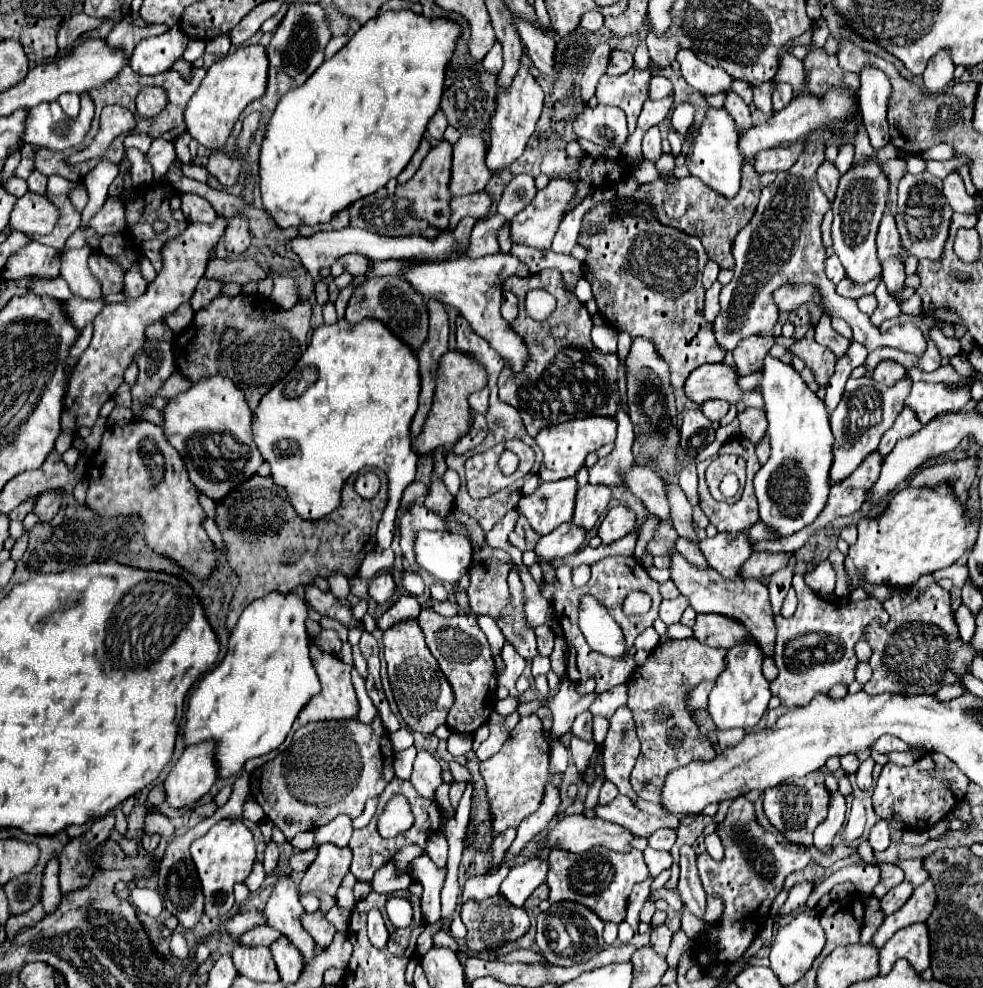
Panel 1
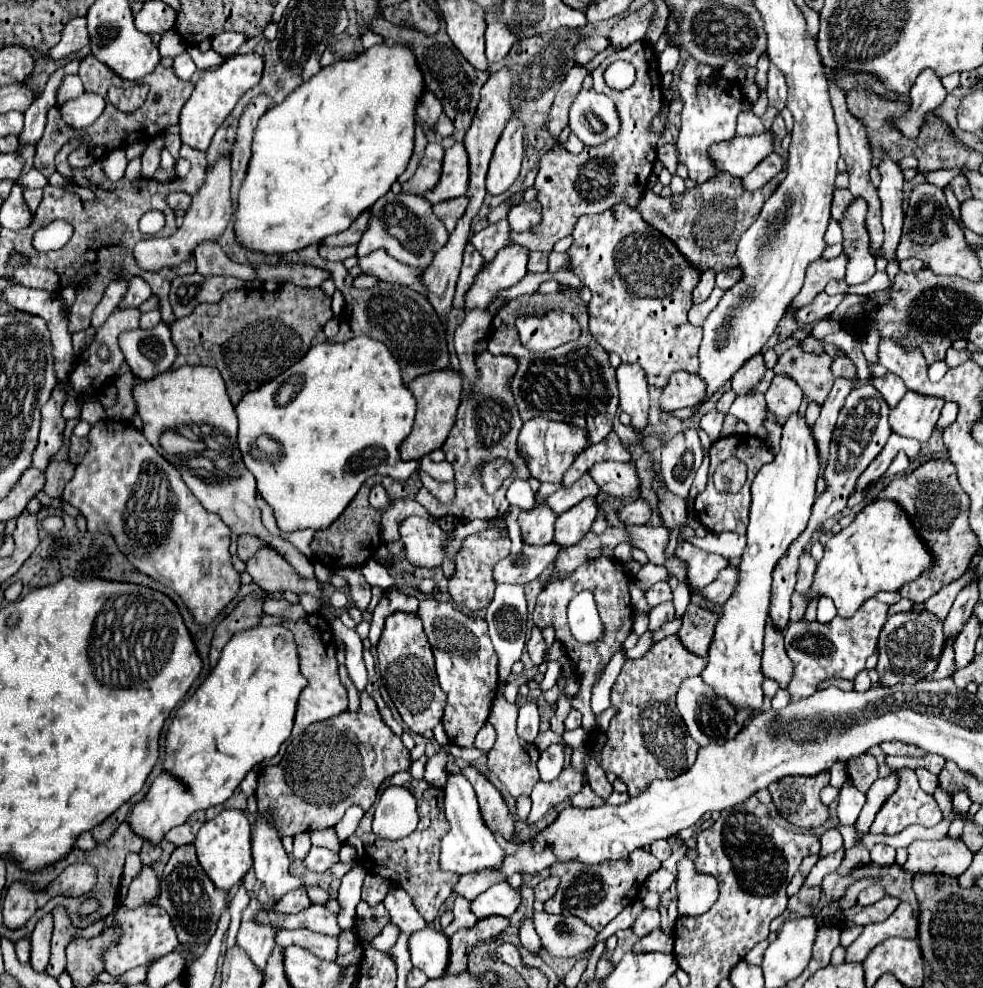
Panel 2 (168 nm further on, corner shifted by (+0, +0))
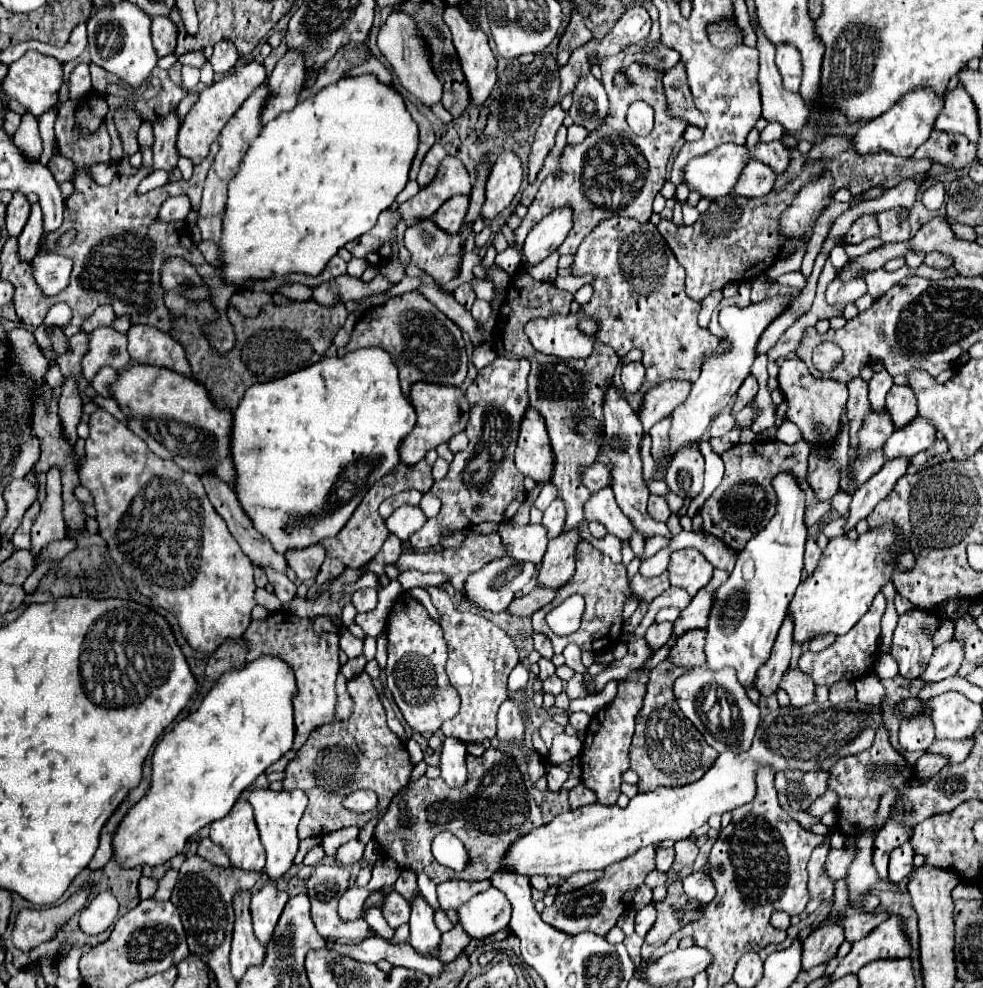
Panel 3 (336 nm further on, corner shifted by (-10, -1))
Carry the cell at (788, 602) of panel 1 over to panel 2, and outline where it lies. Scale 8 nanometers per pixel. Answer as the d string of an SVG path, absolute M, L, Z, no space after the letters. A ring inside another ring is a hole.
M891 500L869 502L855 516L849 528L843 528L827 540L809 594L803 596L794 592L791 597L790 621L797 622L803 618L813 596L829 596L835 602L837 616L851 618L865 600L873 598L877 592L899 590L901 584L915 580L925 568L929 568L927 564L933 564L933 556L929 556L927 546L915 534L915 528L901 506Z

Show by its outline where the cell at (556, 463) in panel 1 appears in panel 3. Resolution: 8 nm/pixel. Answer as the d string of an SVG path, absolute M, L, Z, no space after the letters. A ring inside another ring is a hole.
M531 407L527 409L519 429L515 465L523 475L533 477L541 485L551 481L551 473L555 467L551 439L547 437L543 415L539 415Z

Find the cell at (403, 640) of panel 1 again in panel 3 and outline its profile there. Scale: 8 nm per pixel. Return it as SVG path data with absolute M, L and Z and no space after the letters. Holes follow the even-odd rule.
M403 591L387 617L387 639L389 661L385 671L387 687L393 693L395 703L411 729L419 733L435 733L441 729L443 721L455 717L459 711L459 695L445 673L447 645L439 623L429 617L427 609L419 601Z

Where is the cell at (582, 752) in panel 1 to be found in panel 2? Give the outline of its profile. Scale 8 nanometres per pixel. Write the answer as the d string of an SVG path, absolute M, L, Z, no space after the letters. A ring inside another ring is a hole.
M577 728L577 730L573 730L573 732L565 732L563 734L563 738L565 738L565 742L575 750L575 748L583 748L585 744L587 744L587 732L583 730L583 728Z

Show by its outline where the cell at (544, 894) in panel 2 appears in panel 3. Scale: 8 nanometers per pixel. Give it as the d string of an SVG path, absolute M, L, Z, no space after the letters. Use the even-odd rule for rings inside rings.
M595 871L577 873L577 875L569 877L569 879L557 889L557 895L563 895L563 893L567 893L567 891L573 891L573 889L579 889L579 887L583 887L583 885L589 885L589 883L597 881L601 875L603 875L603 871L597 871L597 873L595 873Z

